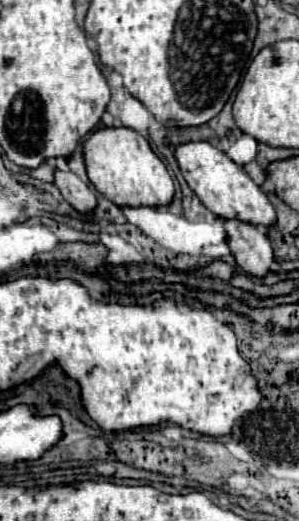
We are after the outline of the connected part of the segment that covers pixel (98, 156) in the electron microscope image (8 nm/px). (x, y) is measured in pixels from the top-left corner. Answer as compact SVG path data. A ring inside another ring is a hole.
M101 127L83 143L83 161L89 181L115 205L167 205L175 195L173 179L163 161L151 151L147 139L127 127Z

